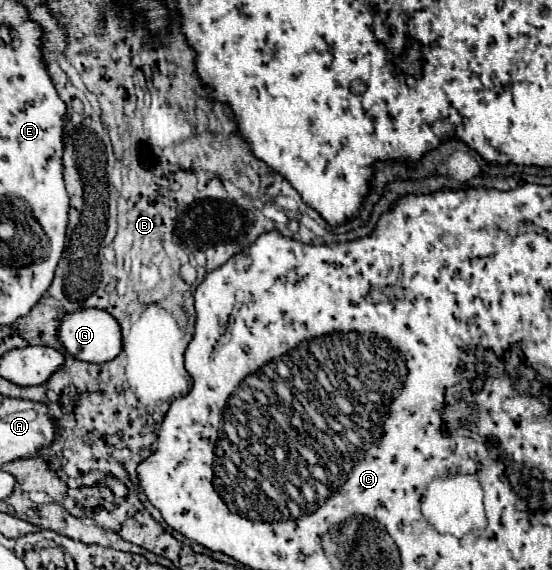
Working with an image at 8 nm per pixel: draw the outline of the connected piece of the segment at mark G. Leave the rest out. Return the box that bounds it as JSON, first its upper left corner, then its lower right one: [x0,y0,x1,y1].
[56,308,122,364]

